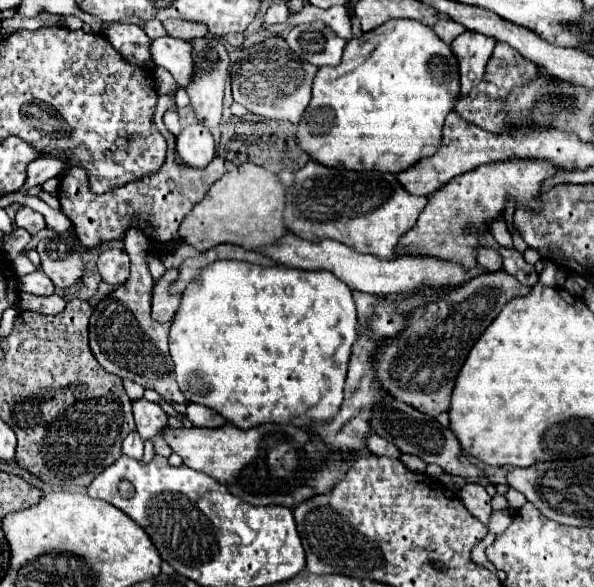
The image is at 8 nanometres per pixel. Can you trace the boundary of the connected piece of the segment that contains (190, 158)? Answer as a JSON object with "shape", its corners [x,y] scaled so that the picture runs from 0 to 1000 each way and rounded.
{"shape":[[[338,210],[311,216],[298,230],[298,264],[315,284],[345,288],[345,281],[362,267],[362,244],[352,220]]]}

